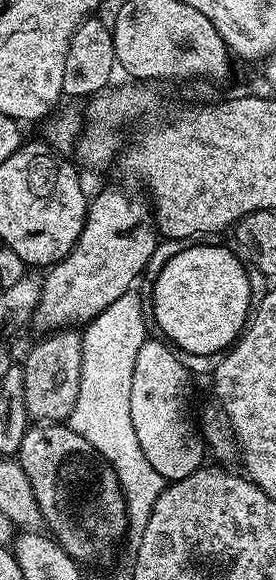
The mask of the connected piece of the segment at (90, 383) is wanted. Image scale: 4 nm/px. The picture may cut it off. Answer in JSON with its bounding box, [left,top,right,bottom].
[69,289,165,541]

